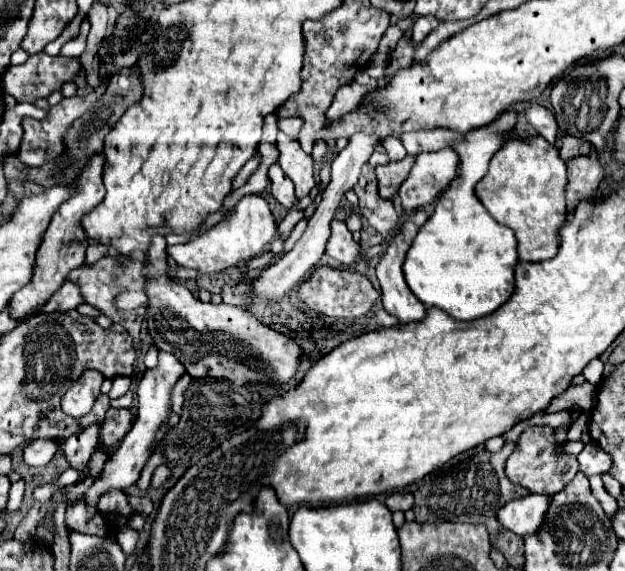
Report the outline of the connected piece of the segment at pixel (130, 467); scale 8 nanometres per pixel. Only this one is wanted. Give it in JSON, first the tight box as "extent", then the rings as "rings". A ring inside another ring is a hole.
{"extent":[84,352,186,514],"rings":[[[160,352],[158,356],[158,366],[152,370],[146,370],[140,386],[138,386],[138,414],[136,414],[136,422],[132,426],[132,430],[124,436],[124,440],[120,442],[120,446],[116,448],[112,460],[104,466],[102,476],[96,480],[96,484],[84,494],[84,500],[88,502],[90,514],[96,510],[96,500],[108,492],[108,490],[124,490],[132,484],[138,482],[140,472],[144,468],[144,464],[148,462],[150,454],[152,454],[152,446],[156,440],[156,434],[168,426],[168,416],[172,412],[172,390],[176,386],[176,382],[180,380],[180,376],[186,374],[186,368],[182,362],[178,362],[172,354],[168,352]]]}

